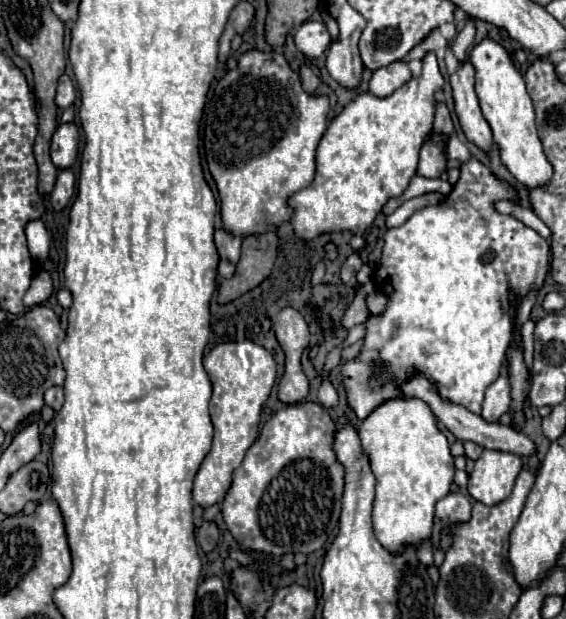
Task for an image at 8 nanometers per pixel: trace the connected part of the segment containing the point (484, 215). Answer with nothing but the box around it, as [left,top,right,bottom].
[342,157,550,419]

